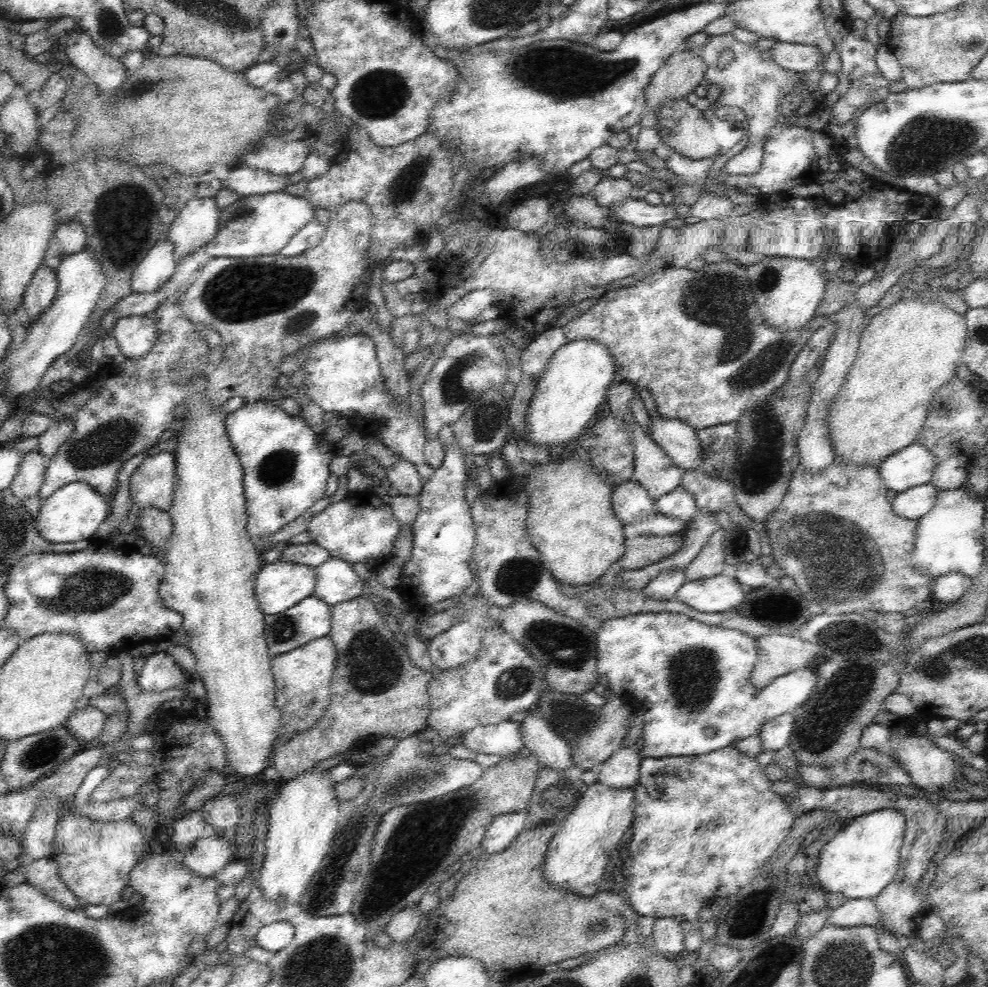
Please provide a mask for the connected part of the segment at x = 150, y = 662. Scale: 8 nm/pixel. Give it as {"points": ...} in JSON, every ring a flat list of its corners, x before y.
{"points":[[151,653,137,676,138,684,143,691,165,691,168,688,181,687,186,680,185,672,167,653]]}

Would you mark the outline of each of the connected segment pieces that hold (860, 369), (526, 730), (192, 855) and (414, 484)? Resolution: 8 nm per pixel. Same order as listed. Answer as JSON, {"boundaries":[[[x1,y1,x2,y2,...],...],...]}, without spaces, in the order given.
{"boundaries":[[[905,296,882,311,874,311,861,332,857,358,828,408,827,429,836,457,846,463,878,468,881,460,916,441,935,393,956,375,956,368,964,362,966,337,965,315,934,299,906,299]],[[526,712,519,719,523,746,535,756,538,764,562,771,570,781,580,782,583,771,572,761,572,747,554,732,546,718]],[[224,837,199,838,193,846,186,851,183,866,195,876,212,878,225,868,234,859,233,844]],[[396,457,393,465,384,470,387,475,391,490,395,490,399,495,419,496,422,492,424,478,420,476,415,464]]]}

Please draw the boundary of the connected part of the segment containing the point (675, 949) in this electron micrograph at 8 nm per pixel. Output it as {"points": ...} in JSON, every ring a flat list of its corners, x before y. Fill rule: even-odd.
{"points":[[663,917,655,920,653,924,652,938,654,946,650,947,650,953,663,954,672,958,682,951,684,940,683,921,674,917]]}

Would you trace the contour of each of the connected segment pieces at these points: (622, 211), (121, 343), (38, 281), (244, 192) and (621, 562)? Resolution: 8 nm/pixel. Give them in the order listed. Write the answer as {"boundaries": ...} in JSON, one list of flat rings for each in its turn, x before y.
{"boundaries":[[[630,198,617,204,613,209,616,218,623,222,629,222,640,227,656,226,664,224,666,220,683,215,681,208,674,208,671,204,662,202,651,205,643,198]],[[151,315,122,317,110,322,110,334,116,339,120,354,138,360,146,356,157,339,157,319]],[[43,262,38,268,36,268,36,272,34,272,29,285,24,291,23,300,21,302,21,306,28,313,28,318,30,318,26,327,30,324,34,324,34,320,38,320,38,316,40,316,42,312,52,304,52,300,54,300,54,296,56,296,58,283,56,271,53,268,46,266]],[[237,166,229,171,223,186,234,190,242,197,268,194,284,190,290,184,289,177,249,166]],[[682,533,666,536,639,535,625,539,626,552,617,560,616,568,636,570,658,562,680,550,683,543]]]}

